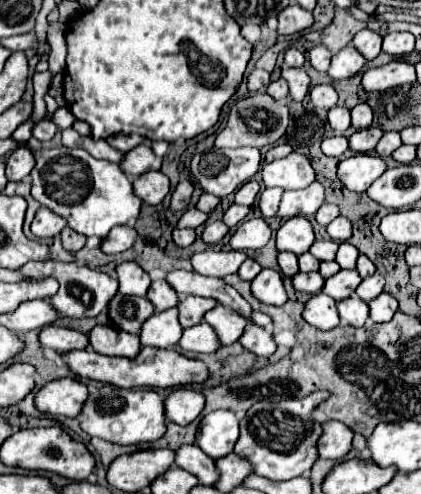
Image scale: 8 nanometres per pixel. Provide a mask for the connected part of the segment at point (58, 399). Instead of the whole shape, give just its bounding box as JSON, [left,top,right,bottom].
[35,378,89,418]

